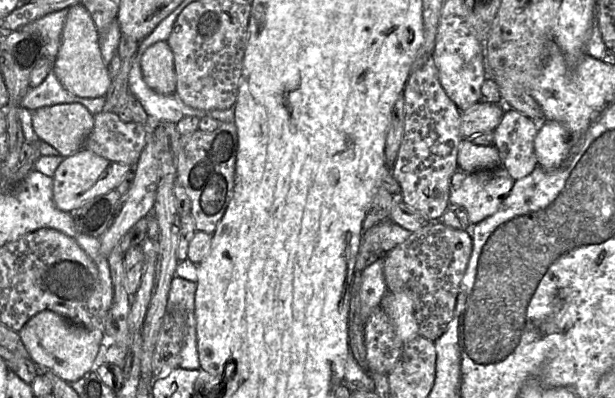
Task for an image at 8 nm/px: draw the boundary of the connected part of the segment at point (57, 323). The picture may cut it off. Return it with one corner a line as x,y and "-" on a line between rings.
43,310
33,316
18,333
38,366
67,382
78,380
92,368
106,338
104,332
86,329
51,310

